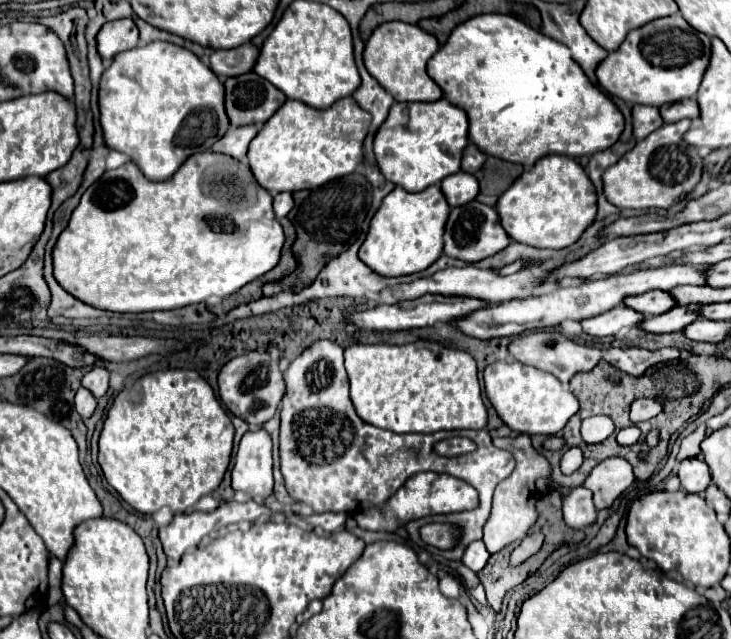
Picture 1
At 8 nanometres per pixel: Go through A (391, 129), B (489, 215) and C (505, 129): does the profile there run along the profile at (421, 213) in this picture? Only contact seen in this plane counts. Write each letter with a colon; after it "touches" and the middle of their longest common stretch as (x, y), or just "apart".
A: touches (416, 191)
B: touches (444, 230)
C: apart

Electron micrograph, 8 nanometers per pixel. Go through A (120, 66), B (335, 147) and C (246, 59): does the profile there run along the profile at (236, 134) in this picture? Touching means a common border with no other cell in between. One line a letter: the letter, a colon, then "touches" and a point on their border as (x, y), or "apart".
A: touches (220, 138)
B: touches (250, 144)
C: apart

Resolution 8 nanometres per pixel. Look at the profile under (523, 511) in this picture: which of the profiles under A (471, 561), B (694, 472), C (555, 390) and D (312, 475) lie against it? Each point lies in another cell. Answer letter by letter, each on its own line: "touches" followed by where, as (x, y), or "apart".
A: touches (485, 546)
B: apart
C: touches (526, 434)
D: touches (499, 481)

